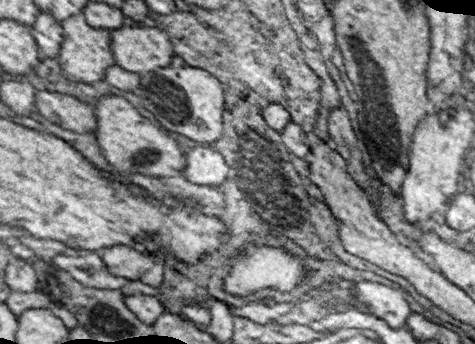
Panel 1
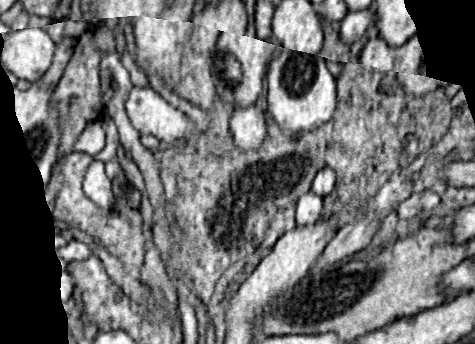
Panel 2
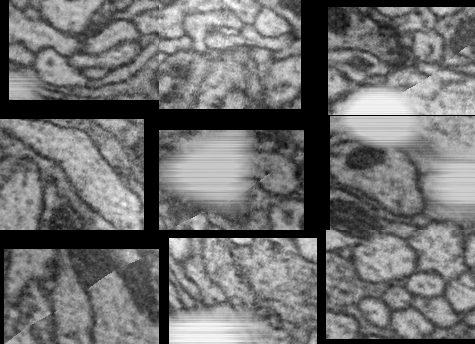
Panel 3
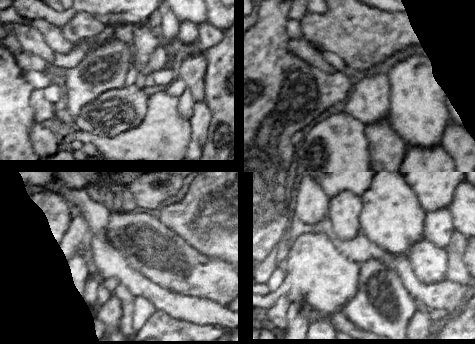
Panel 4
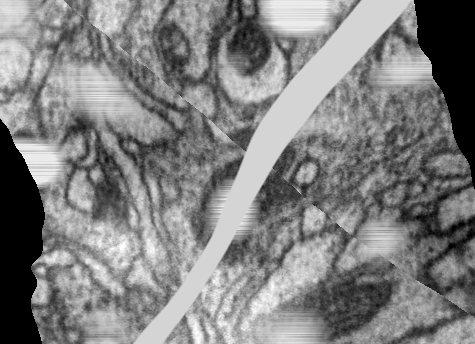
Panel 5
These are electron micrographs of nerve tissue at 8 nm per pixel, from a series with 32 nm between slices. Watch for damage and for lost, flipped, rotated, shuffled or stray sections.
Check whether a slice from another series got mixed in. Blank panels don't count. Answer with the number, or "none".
4

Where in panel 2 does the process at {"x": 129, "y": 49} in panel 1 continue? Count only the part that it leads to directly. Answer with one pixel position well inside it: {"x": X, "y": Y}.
{"x": 295, "y": 22}

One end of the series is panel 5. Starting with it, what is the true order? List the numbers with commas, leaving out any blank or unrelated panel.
5, 2, 3, 1

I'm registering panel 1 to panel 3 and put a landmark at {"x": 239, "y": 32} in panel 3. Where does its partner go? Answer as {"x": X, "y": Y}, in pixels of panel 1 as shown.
{"x": 177, "y": 307}

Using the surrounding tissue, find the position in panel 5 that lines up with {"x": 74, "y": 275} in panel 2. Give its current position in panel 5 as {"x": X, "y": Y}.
{"x": 56, "y": 280}

